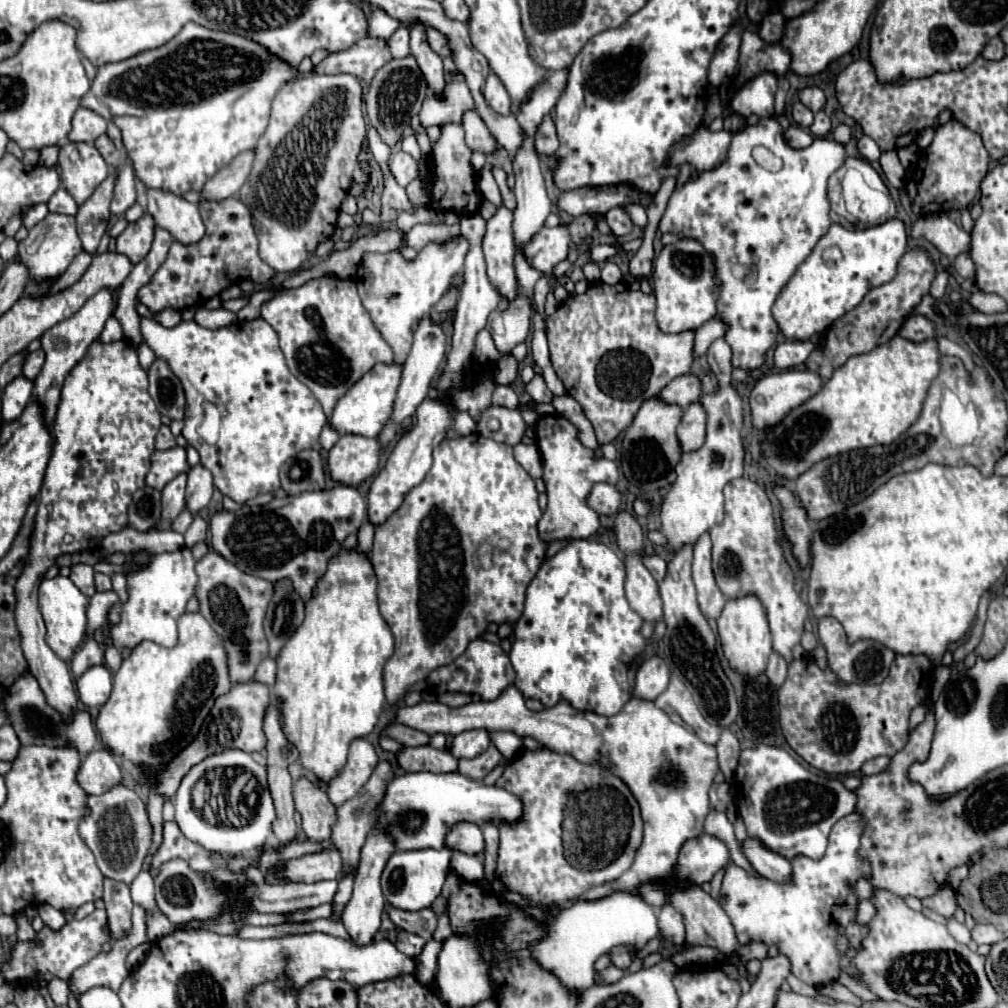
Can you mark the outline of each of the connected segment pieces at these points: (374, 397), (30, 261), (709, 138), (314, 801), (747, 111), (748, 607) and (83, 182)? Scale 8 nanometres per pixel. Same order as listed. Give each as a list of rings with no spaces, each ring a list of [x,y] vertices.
[[[391,363],[391,365],[375,365],[371,371],[367,371],[349,391],[337,401],[337,407],[333,409],[333,415],[329,417],[329,425],[339,433],[339,435],[365,435],[365,437],[377,437],[383,423],[389,419],[391,409],[393,409],[393,399],[399,387],[401,379],[401,367]]]
[[[49,213],[41,223],[37,223],[33,229],[29,229],[27,239],[19,241],[17,245],[17,259],[29,267],[29,277],[35,283],[55,281],[65,273],[65,269],[71,265],[71,261],[83,251],[81,241],[75,231],[75,219],[67,215]]]
[[[699,127],[693,135],[683,139],[683,149],[671,153],[671,163],[681,165],[689,163],[693,169],[713,169],[725,157],[729,149],[731,133],[727,131],[709,131],[707,127]]]
[[[299,777],[293,783],[293,799],[295,809],[303,817],[303,831],[313,841],[327,841],[331,835],[331,825],[335,823],[335,805],[327,799],[323,791],[319,791],[305,777]]]
[[[761,73],[749,79],[731,99],[729,109],[743,117],[773,117],[773,99],[777,91],[777,77],[773,73]]]
[[[747,595],[741,599],[729,599],[721,617],[717,619],[717,631],[721,639],[721,649],[725,659],[729,661],[731,669],[739,675],[753,679],[753,675],[761,675],[767,667],[767,659],[773,651],[771,647],[771,633],[765,619],[763,605],[755,595]]]
[[[65,143],[59,151],[61,183],[65,179],[65,189],[71,193],[77,205],[81,205],[95,187],[107,179],[109,167],[99,155],[99,151],[89,143]]]

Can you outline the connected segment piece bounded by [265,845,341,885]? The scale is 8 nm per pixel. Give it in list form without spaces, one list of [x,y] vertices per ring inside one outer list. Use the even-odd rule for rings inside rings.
[[[331,845],[327,851],[305,855],[301,859],[287,861],[281,869],[267,871],[265,883],[279,885],[279,883],[317,883],[327,879],[337,879],[341,873],[341,855]]]

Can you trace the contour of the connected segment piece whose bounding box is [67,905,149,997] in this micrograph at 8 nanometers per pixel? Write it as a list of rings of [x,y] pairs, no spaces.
[[[133,907],[133,915],[131,915],[131,929],[121,937],[121,939],[113,939],[111,943],[111,951],[107,953],[99,953],[97,957],[93,957],[89,963],[85,963],[85,967],[77,967],[77,971],[73,971],[73,975],[67,979],[67,985],[71,989],[71,993],[75,997],[83,995],[85,991],[93,989],[93,987],[109,987],[113,991],[119,991],[123,979],[129,975],[127,967],[125,967],[125,959],[127,959],[127,953],[137,947],[137,945],[143,945],[143,943],[149,943],[149,937],[147,937],[147,927],[145,927],[145,909],[143,907]]]

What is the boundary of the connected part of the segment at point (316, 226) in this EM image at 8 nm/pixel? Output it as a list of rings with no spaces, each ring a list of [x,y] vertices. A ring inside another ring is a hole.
[[[311,75],[285,83],[275,95],[269,127],[257,143],[251,175],[239,191],[241,203],[245,203],[253,215],[253,227],[259,237],[259,257],[275,271],[299,271],[315,247],[335,231],[339,205],[351,187],[351,175],[367,131],[361,105],[363,89],[353,75]]]

